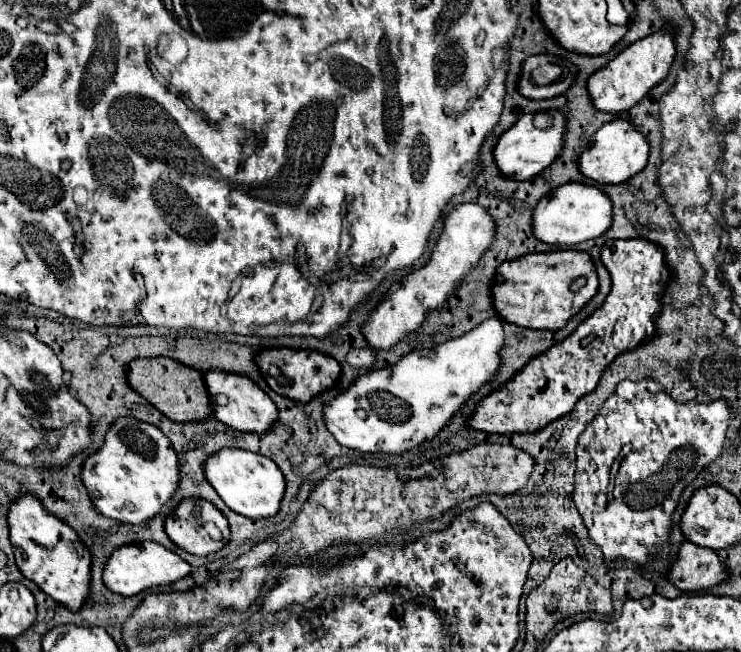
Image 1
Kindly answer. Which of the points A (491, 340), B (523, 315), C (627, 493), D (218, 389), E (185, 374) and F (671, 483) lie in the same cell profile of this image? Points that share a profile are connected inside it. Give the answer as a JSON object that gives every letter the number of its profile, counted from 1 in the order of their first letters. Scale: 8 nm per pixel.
{"A":1,"B":2,"C":3,"D":4,"E":5,"F":3}

